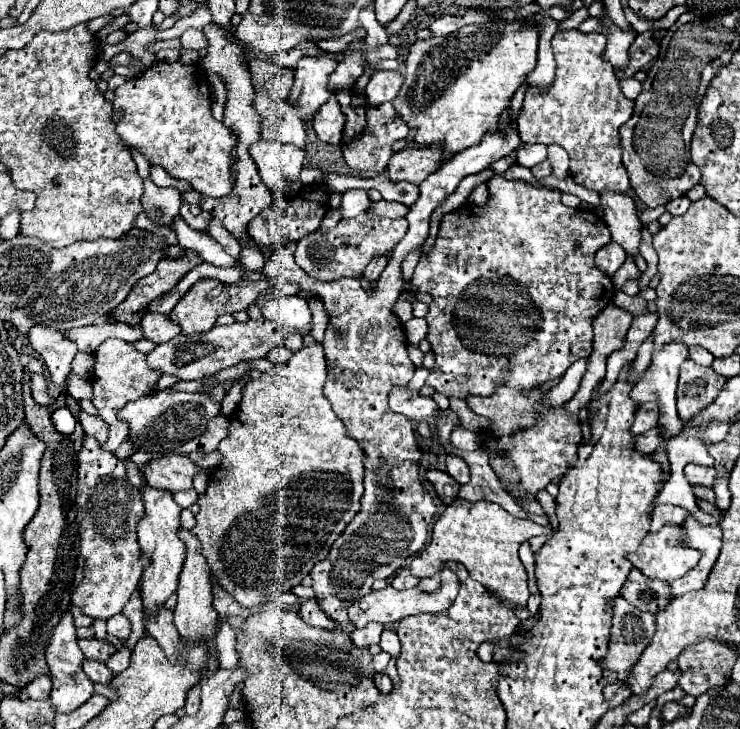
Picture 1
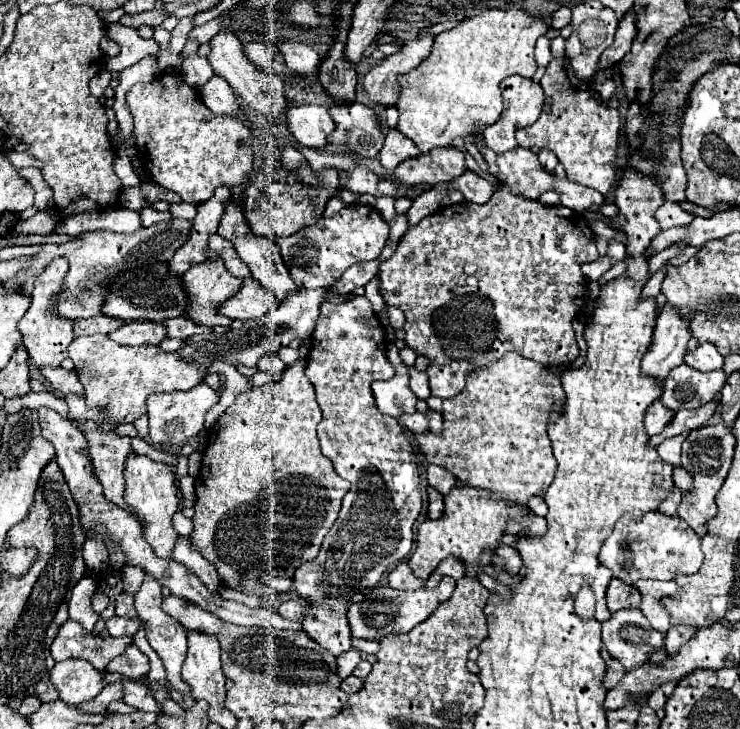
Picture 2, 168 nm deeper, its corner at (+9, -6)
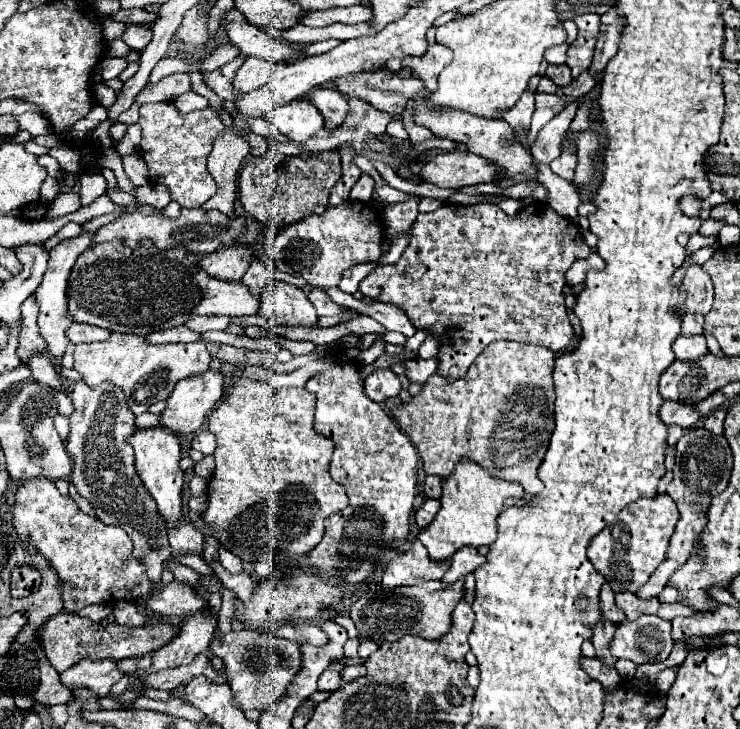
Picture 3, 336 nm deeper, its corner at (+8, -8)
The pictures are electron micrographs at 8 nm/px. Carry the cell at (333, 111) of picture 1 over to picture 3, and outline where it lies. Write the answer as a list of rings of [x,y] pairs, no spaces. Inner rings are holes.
[[[305,98],[293,100],[275,112],[265,114],[265,120],[275,132],[297,142],[311,138],[323,128],[323,116],[319,116],[319,110]]]

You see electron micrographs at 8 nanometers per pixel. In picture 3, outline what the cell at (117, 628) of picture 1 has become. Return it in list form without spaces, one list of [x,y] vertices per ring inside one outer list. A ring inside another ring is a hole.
[[[121,600],[113,606],[113,616],[115,616],[115,622],[117,624],[127,624],[127,626],[143,626],[147,624],[147,616],[141,614],[137,610],[137,606],[133,602],[127,602],[127,600]]]

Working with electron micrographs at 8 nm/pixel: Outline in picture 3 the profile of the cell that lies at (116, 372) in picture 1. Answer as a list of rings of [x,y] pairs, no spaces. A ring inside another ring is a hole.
[[[111,334],[103,342],[79,344],[75,346],[73,356],[75,370],[83,374],[83,380],[87,384],[95,386],[103,380],[111,380],[113,384],[121,386],[135,416],[147,412],[153,402],[167,400],[179,380],[205,372],[211,362],[211,354],[201,340],[191,344],[147,344],[147,340],[137,334]]]

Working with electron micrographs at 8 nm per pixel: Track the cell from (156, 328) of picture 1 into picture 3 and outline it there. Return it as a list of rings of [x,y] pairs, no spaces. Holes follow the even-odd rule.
[[[197,316],[187,326],[195,332],[209,332],[209,330],[225,330],[229,326],[229,316]]]

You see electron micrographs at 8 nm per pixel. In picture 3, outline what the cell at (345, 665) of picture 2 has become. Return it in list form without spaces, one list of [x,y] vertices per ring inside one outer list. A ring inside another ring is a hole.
[[[331,662],[329,668],[319,676],[317,690],[319,690],[319,692],[335,692],[335,690],[341,686],[339,672],[341,672],[343,668],[345,668],[343,664],[335,664],[335,662]]]

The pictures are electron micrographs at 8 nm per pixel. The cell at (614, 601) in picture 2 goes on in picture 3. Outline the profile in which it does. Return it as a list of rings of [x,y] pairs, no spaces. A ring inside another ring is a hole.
[[[607,582],[601,586],[601,592],[599,592],[599,608],[603,618],[613,624],[621,624],[625,620],[625,614],[615,606],[615,594],[611,592]]]

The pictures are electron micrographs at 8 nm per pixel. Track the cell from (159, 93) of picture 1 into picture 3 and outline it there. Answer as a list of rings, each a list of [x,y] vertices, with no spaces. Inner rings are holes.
[[[157,102],[141,106],[141,146],[139,152],[149,168],[149,180],[153,184],[163,184],[169,188],[171,198],[183,208],[203,206],[215,192],[215,180],[207,172],[207,156],[211,144],[219,132],[223,132],[223,122],[213,108],[197,110],[189,114],[177,112],[173,102]]]

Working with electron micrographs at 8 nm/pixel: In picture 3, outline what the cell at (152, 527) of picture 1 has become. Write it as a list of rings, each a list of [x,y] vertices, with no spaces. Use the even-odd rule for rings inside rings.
[[[161,424],[153,426],[153,428],[137,428],[129,440],[127,440],[133,450],[135,450],[135,468],[139,472],[139,478],[143,480],[145,488],[151,492],[151,496],[157,502],[159,514],[167,520],[179,520],[181,518],[181,492],[183,492],[183,472],[179,470],[179,460],[181,460],[181,444],[179,444],[179,436],[167,428],[163,428]]]

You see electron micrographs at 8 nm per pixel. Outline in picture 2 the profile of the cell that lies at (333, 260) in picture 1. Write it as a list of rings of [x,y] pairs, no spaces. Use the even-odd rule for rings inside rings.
[[[364,204],[344,206],[332,218],[320,218],[314,226],[302,228],[288,238],[278,238],[278,246],[286,268],[298,288],[324,288],[338,280],[346,268],[380,256],[386,240],[390,236],[390,226],[382,220],[376,208]]]

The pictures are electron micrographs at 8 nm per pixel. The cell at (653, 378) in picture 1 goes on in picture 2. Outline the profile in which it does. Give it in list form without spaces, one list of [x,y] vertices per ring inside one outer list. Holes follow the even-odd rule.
[[[666,304],[656,320],[650,350],[642,358],[642,376],[662,384],[666,374],[684,362],[688,340],[690,332],[686,330],[686,322],[682,322],[678,310]]]

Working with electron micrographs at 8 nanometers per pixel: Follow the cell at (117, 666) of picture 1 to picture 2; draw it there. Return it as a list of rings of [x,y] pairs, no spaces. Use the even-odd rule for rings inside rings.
[[[130,644],[120,656],[110,660],[106,670],[108,672],[118,672],[118,674],[122,674],[126,678],[132,678],[132,680],[134,678],[138,680],[138,678],[148,674],[150,666],[148,666],[148,658],[134,644]]]

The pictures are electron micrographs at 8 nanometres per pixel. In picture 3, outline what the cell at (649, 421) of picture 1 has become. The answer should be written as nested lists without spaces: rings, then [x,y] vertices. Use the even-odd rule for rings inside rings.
[[[665,400],[665,404],[659,410],[661,420],[671,426],[677,424],[681,428],[691,428],[695,426],[703,416],[695,410],[695,406],[691,404],[681,404],[681,402],[673,402],[673,400]]]

